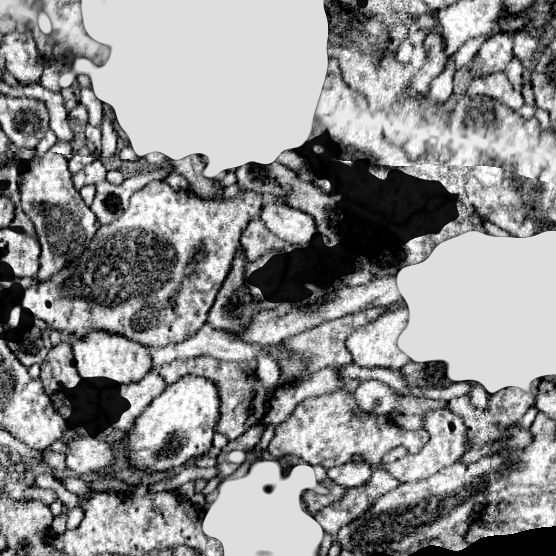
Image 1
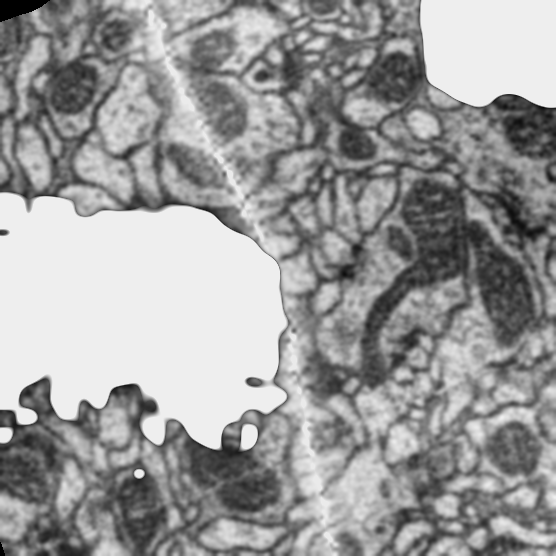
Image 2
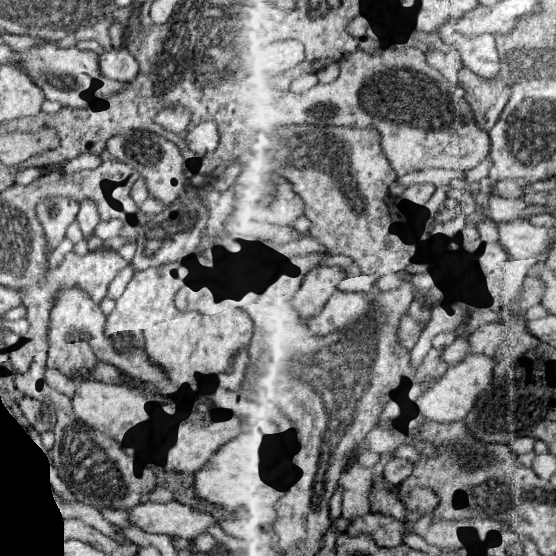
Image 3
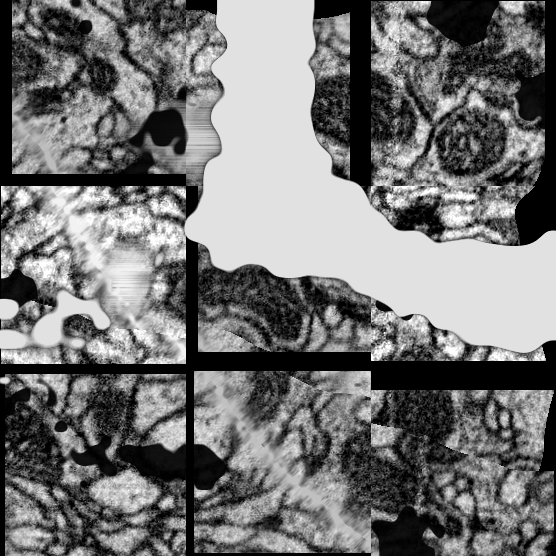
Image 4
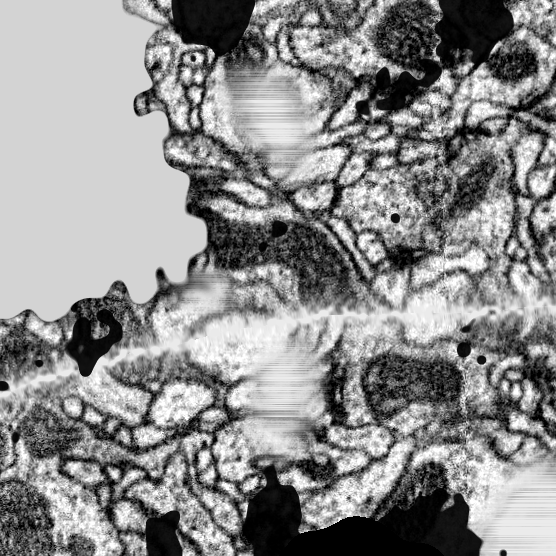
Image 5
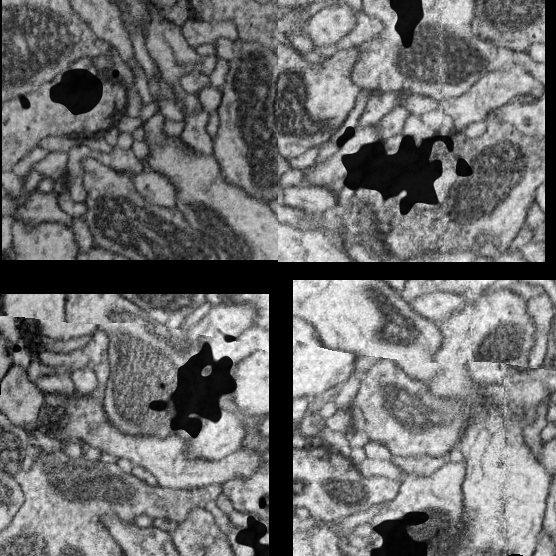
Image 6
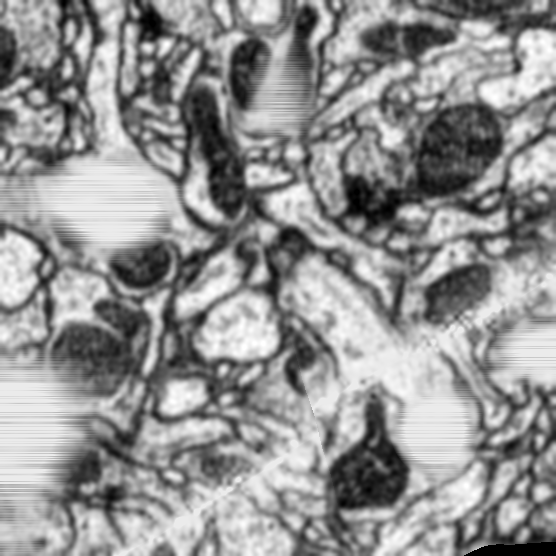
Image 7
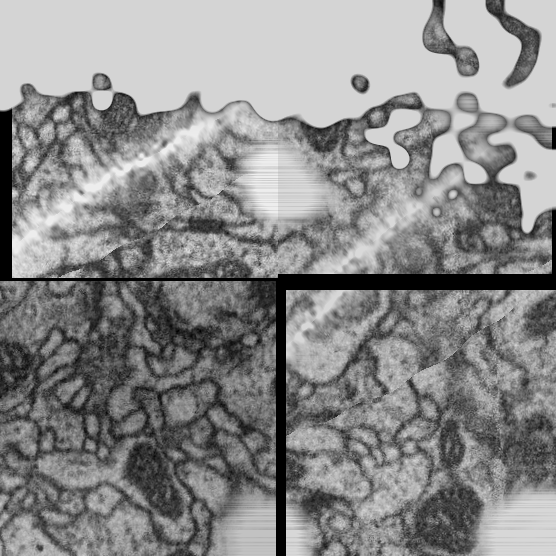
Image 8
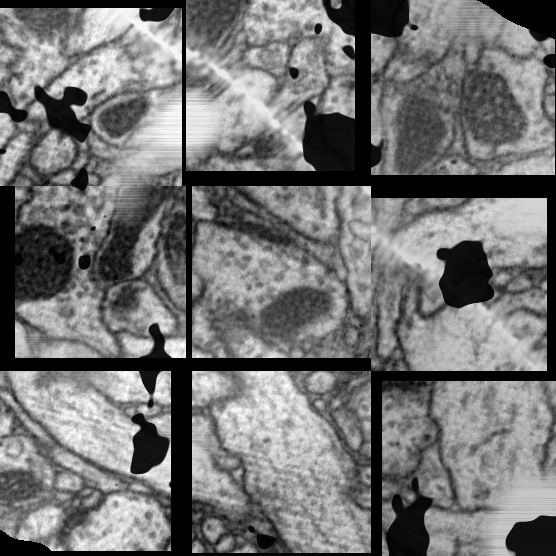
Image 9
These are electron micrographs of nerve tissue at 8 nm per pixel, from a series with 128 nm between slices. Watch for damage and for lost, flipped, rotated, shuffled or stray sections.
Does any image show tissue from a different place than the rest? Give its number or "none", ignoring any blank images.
9

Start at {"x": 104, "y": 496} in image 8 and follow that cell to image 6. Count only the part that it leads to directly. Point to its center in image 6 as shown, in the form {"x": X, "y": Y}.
{"x": 154, "y": 188}

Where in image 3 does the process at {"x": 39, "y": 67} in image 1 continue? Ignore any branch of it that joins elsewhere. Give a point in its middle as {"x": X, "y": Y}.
{"x": 14, "y": 95}

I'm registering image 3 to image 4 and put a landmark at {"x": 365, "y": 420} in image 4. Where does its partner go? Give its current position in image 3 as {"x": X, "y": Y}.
{"x": 442, "y": 415}

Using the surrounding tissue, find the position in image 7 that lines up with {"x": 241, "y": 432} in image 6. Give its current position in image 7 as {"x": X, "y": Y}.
{"x": 183, "y": 404}

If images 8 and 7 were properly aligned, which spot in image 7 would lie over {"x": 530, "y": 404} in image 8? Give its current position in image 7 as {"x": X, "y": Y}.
{"x": 460, "y": 354}

